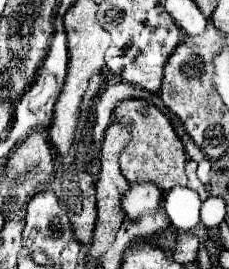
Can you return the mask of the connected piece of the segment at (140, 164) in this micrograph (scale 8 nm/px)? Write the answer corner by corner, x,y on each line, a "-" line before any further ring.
126,100
114,108
112,122
116,122
116,118
130,128
130,142
120,154
120,172
128,182
148,180
156,182
162,190
186,186
184,164
188,156
164,112
160,112
154,104
148,104
146,100

